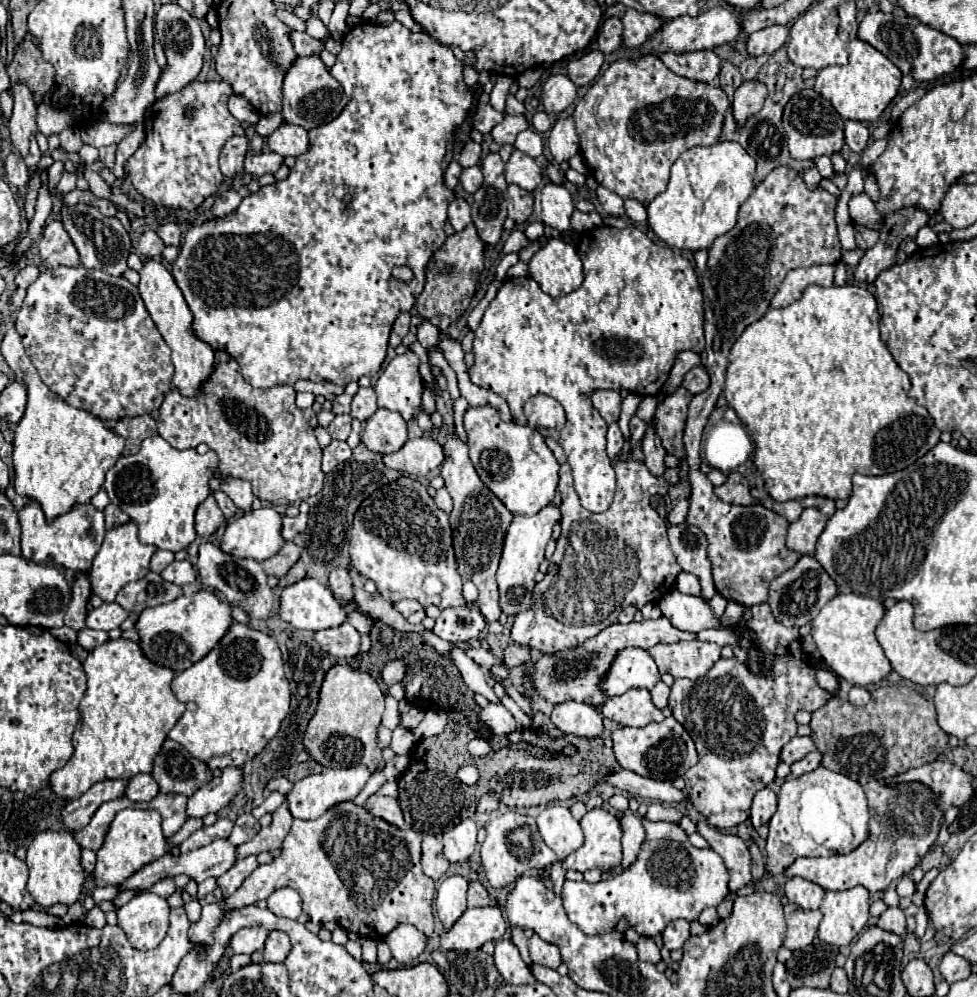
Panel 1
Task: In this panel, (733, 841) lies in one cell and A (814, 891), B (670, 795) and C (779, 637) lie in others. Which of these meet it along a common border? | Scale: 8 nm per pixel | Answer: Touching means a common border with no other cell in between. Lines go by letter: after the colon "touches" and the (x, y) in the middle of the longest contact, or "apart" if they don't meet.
A: apart
B: apart
C: touches (717, 827)

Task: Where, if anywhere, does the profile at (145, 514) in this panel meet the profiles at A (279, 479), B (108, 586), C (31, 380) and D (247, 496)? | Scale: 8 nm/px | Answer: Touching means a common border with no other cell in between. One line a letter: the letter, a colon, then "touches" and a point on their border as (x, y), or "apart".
A: touches (173, 445)
B: touches (138, 536)
C: touches (110, 469)
D: touches (209, 480)

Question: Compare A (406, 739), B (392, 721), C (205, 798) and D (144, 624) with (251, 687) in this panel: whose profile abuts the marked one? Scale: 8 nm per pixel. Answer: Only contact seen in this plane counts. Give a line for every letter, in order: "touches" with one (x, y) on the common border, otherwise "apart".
A: apart
B: apart
C: touches (232, 766)
D: touches (209, 651)

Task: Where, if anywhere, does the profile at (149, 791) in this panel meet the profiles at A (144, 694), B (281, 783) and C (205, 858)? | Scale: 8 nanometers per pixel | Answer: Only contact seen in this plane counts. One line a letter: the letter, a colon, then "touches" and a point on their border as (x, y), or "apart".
A: touches (139, 773)
B: apart
C: apart

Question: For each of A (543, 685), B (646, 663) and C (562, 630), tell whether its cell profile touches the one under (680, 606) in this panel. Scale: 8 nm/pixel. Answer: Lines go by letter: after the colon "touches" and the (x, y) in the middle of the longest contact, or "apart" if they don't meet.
A: touches (677, 627)
B: apart
C: touches (666, 594)

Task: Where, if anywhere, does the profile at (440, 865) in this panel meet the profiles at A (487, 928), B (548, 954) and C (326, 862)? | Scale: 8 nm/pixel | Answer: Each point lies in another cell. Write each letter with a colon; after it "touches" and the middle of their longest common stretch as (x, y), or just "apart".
A: apart
B: apart
C: touches (421, 863)

